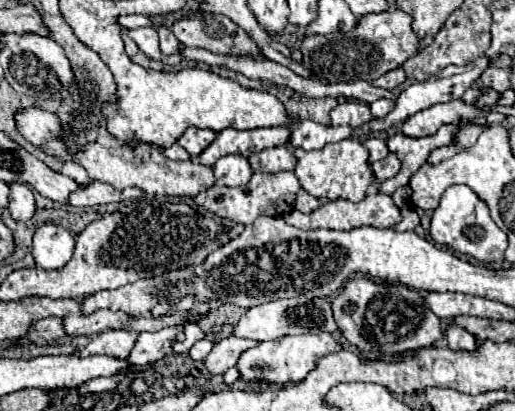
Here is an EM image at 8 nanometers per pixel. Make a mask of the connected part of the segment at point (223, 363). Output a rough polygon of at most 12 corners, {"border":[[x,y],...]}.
{"border":[[235,335],[221,339],[205,357],[209,373],[235,367],[239,355],[257,341]]}

